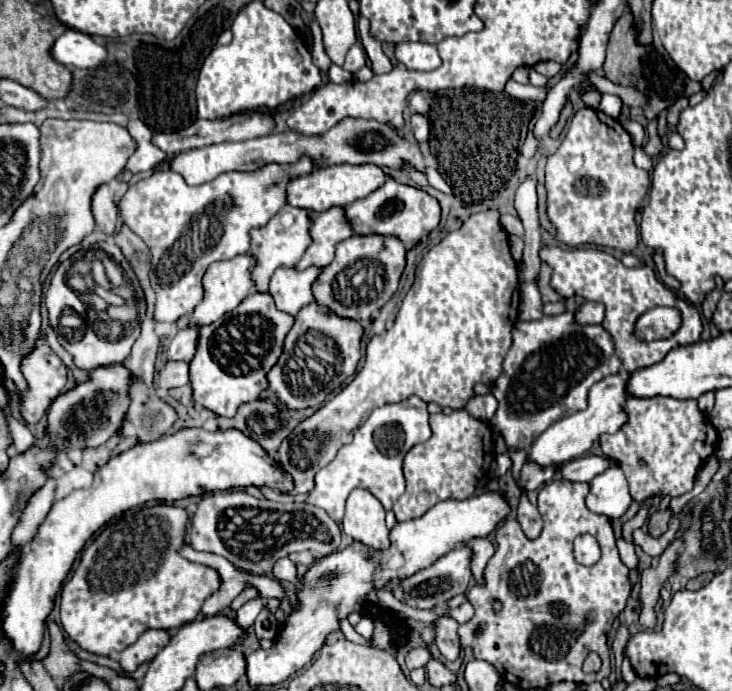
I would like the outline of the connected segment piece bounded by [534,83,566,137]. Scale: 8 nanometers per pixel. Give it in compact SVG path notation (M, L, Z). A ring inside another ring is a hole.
M558 83L548 91L548 95L546 95L546 99L544 99L542 113L540 113L540 117L538 117L538 121L536 121L536 127L534 127L536 137L548 135L550 127L558 121L558 115L560 115L562 105L566 103L564 91L562 91L562 89L556 89L556 87L558 87Z

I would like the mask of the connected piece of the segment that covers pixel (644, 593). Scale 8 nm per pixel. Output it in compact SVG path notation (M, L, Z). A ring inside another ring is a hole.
M674 539L664 553L658 559L658 565L652 565L642 571L642 591L640 591L640 601L642 601L642 613L640 613L640 625L642 627L654 627L656 625L656 613L654 605L660 599L660 589L666 583L666 579L672 575L674 565L676 565L676 551L682 547L682 539Z

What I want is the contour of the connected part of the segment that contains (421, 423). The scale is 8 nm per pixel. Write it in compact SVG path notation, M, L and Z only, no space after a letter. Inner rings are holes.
M412 395L406 401L384 405L372 411L368 421L356 429L352 443L344 445L336 459L322 467L316 473L316 487L308 493L306 503L324 509L338 525L342 523L345 513L346 497L352 489L370 491L386 511L394 507L398 497L404 493L404 475L402 475L402 459L404 455L418 443L430 439L428 411L426 403Z

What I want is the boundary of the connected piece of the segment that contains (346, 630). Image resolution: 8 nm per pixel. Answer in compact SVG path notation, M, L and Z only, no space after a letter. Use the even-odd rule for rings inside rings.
M342 619L342 621L340 621L340 631L344 633L344 637L346 637L348 641L354 641L354 643L358 643L358 645L362 645L362 643L368 645L368 641L354 631L354 627L348 623L348 619Z

